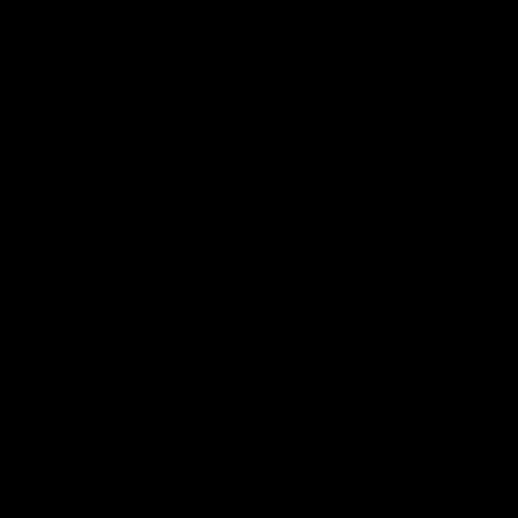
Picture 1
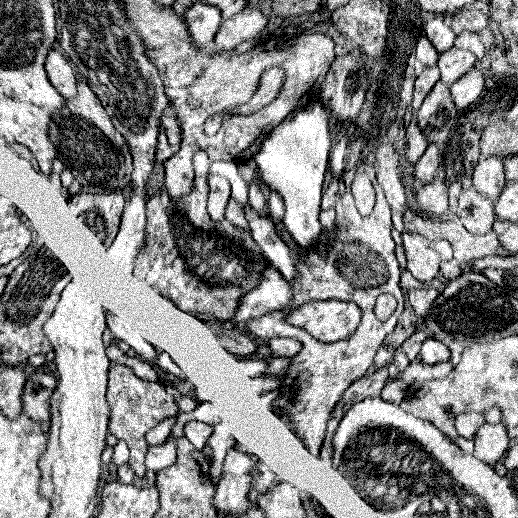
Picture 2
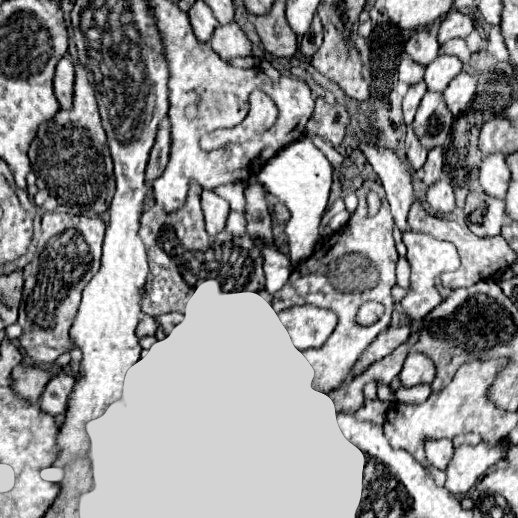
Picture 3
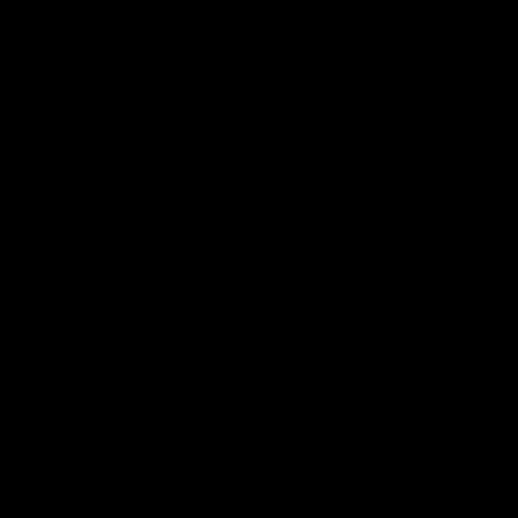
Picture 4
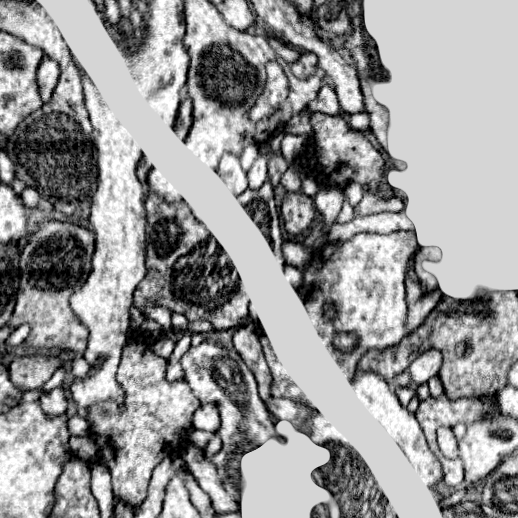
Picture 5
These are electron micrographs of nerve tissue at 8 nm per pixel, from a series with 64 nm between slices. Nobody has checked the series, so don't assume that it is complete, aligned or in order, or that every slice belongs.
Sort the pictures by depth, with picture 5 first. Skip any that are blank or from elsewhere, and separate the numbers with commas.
5, 3, 2

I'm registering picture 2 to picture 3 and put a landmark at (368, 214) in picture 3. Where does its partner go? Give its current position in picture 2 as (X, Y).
(361, 211)

